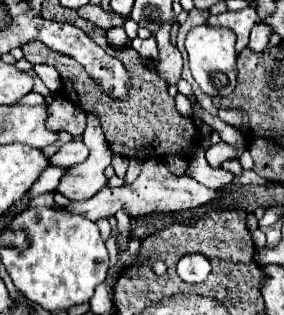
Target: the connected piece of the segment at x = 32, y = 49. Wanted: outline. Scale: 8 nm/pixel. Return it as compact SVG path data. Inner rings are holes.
M84 22L84 32L98 44L104 48L106 54L120 58L120 62L124 62L124 68L130 74L130 92L128 98L116 100L108 94L104 94L100 90L100 86L96 84L94 78L88 76L88 72L76 62L70 60L68 56L56 54L54 50L48 50L48 46L32 40L26 42L22 46L24 50L24 58L32 64L50 64L60 72L62 88L60 88L60 96L70 100L72 104L80 106L86 112L94 112L100 122L102 122L102 130L106 136L106 142L110 144L114 154L126 156L126 158L136 158L136 160L150 160L150 158L158 158L164 160L170 154L180 154L182 150L188 152L192 150L194 144L198 144L200 132L196 134L196 128L192 124L190 118L182 118L174 106L174 98L168 94L168 84L156 74L154 62L148 58L142 58L136 50L132 48L112 48L106 42L106 34L104 30L100 30L98 26L94 26L92 22ZM148 98L156 98L156 102L152 102L152 106L148 106ZM196 138L196 142L192 142Z

